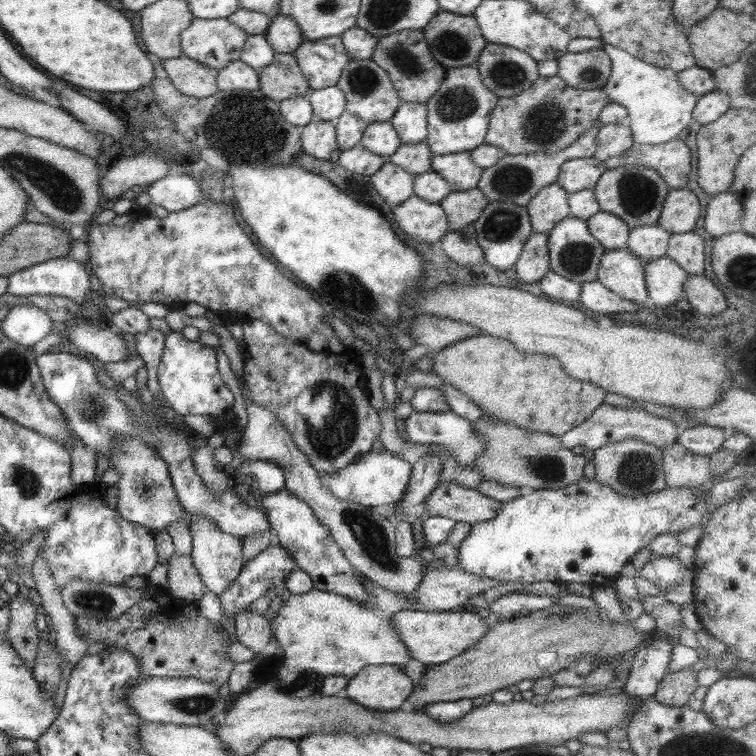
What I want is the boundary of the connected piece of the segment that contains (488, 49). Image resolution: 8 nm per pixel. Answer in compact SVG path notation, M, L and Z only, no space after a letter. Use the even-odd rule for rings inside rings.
M486 43L475 62L482 83L498 97L511 97L527 90L538 77L537 63L522 50Z

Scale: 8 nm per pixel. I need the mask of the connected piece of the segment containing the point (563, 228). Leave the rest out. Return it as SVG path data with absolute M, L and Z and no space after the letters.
M565 217L557 222L548 233L548 257L550 269L567 280L582 283L593 281L596 278L600 258L605 252L604 248L589 234L586 221Z

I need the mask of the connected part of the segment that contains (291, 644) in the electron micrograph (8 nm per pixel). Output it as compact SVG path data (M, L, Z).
M313 589L305 594L289 594L289 598L282 603L277 616L270 623L272 634L283 651L283 663L276 668L281 686L299 682L299 676L307 671L317 672L323 676L346 676L350 679L367 665L395 665L404 670L405 664L412 659L389 619L375 616L370 608L359 606L347 597Z

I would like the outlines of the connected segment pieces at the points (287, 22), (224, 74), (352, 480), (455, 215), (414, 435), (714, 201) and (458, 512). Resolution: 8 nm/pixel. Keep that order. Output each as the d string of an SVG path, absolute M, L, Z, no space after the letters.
M277 14L271 18L264 37L274 53L289 54L305 40L296 22L287 16Z
M240 60L226 64L218 70L216 85L221 90L257 90L258 72Z
M385 449L369 450L369 452L356 457L351 465L331 472L320 473L322 481L326 483L326 489L337 500L354 502L359 506L381 506L381 504L395 504L402 499L407 481L411 474L411 467L399 456L391 454Z
M477 188L465 191L450 191L438 205L445 213L450 231L457 231L473 224L487 206L483 193Z
M413 411L404 419L404 430L407 443L415 442L415 444L419 445L437 444L443 445L447 450L450 448L459 469L471 466L482 449L482 440L472 430L472 423L450 411L439 413Z
M728 191L713 195L705 208L703 216L704 229L712 237L741 231L742 206L741 197Z
M455 482L433 488L423 501L424 515L437 515L469 524L492 517L500 505L497 500Z

